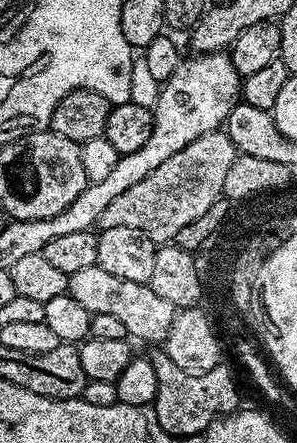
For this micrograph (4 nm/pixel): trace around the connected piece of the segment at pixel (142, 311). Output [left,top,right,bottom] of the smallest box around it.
[68,265,176,345]

